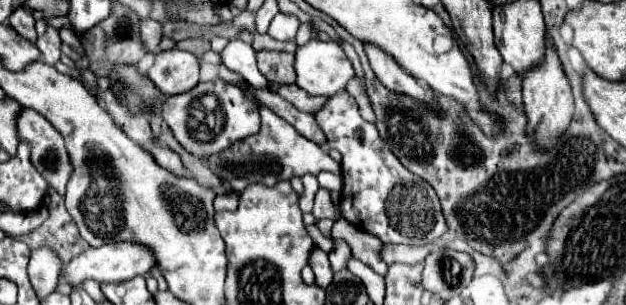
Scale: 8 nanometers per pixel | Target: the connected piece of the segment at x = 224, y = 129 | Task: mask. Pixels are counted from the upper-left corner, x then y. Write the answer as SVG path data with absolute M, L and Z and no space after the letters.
M222 79L198 83L186 93L168 97L162 109L162 117L170 125L178 143L190 155L200 159L208 159L210 155L222 153L224 149L232 147L232 143L260 131L260 115L256 103L244 99L240 89Z

